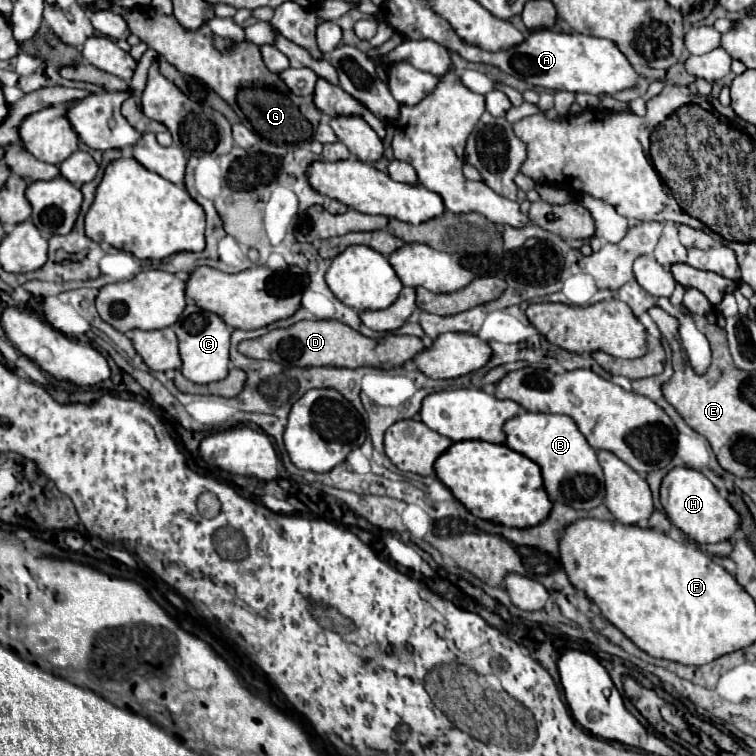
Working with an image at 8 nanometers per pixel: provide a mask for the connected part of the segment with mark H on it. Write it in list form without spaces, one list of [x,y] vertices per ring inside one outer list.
[[[681,466],[667,472],[661,484],[661,504],[671,522],[689,538],[701,544],[729,540],[739,530],[741,524],[741,516],[735,512],[735,508],[717,492],[717,488],[699,470],[693,468]]]

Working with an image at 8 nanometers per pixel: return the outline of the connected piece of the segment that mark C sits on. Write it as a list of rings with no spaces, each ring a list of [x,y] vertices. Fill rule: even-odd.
[[[187,302],[183,316],[171,326],[179,338],[179,354],[183,360],[181,372],[187,380],[195,384],[209,384],[223,380],[229,374],[229,348],[231,348],[231,328],[221,316],[199,308],[195,302]]]

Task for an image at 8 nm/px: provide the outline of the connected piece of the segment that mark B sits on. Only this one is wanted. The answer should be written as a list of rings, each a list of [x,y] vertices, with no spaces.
[[[523,412],[507,420],[503,426],[507,434],[507,446],[519,454],[525,454],[541,466],[543,484],[553,502],[571,504],[571,508],[591,510],[605,500],[605,476],[597,460],[597,450],[591,448],[587,438],[579,432],[573,418],[565,414],[541,414]]]

